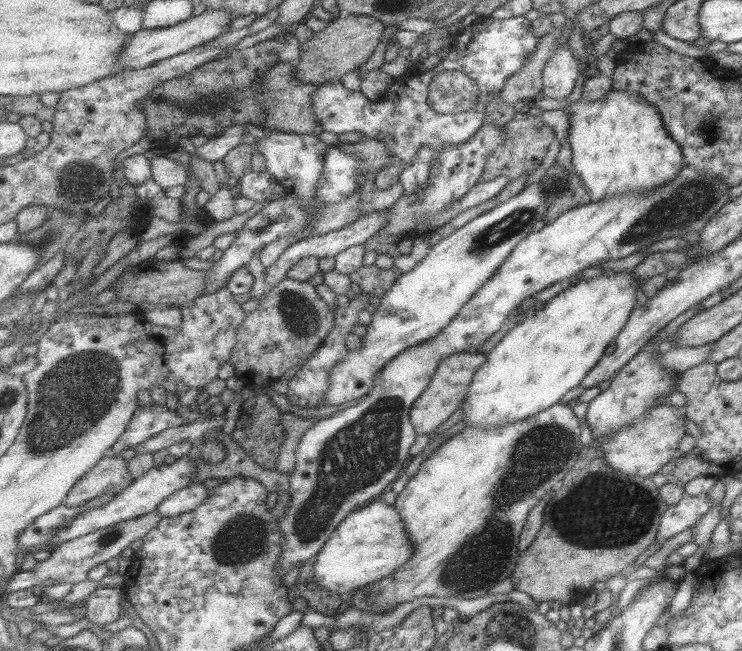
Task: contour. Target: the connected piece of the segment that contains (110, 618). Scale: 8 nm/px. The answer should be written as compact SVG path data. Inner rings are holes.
M123 585L115 587L99 587L85 602L85 612L92 627L100 627L109 622L115 622L124 613L121 608L123 593L126 593Z

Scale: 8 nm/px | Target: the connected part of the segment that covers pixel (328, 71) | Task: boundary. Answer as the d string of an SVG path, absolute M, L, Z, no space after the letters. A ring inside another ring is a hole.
M342 14L333 18L328 25L317 31L303 45L303 54L297 60L297 80L307 84L323 84L343 78L347 72L363 66L379 42L386 39L383 30L387 24L369 15Z

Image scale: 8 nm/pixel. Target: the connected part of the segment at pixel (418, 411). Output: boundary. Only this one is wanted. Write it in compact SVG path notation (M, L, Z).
M481 353L453 354L450 358L443 360L429 388L413 404L410 417L418 434L426 435L435 432L445 420L451 418L451 414L455 414L455 409L459 408L459 405L463 404L467 398L467 387L470 386L475 371L482 367L485 361L486 358Z

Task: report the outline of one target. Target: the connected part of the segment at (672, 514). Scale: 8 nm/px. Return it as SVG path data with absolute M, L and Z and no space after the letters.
M684 493L681 500L677 504L668 506L660 517L653 543L659 547L662 546L662 543L669 537L693 525L711 508L711 505L707 494L692 498L689 494Z

